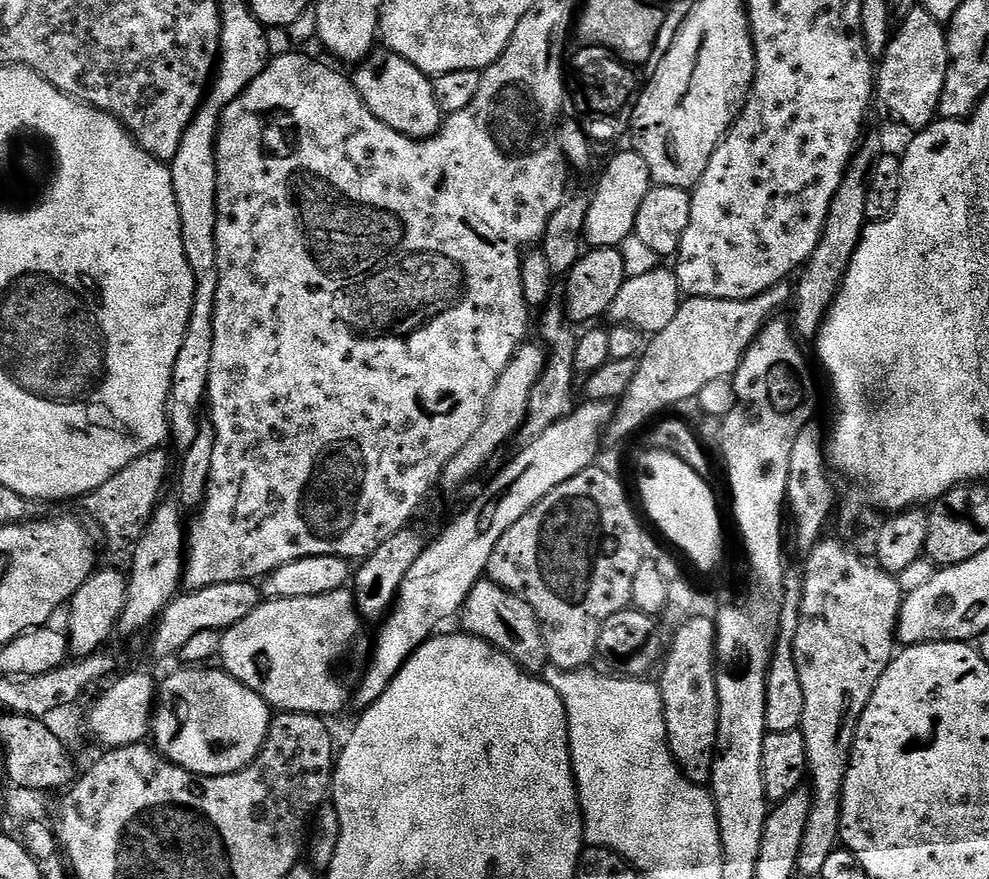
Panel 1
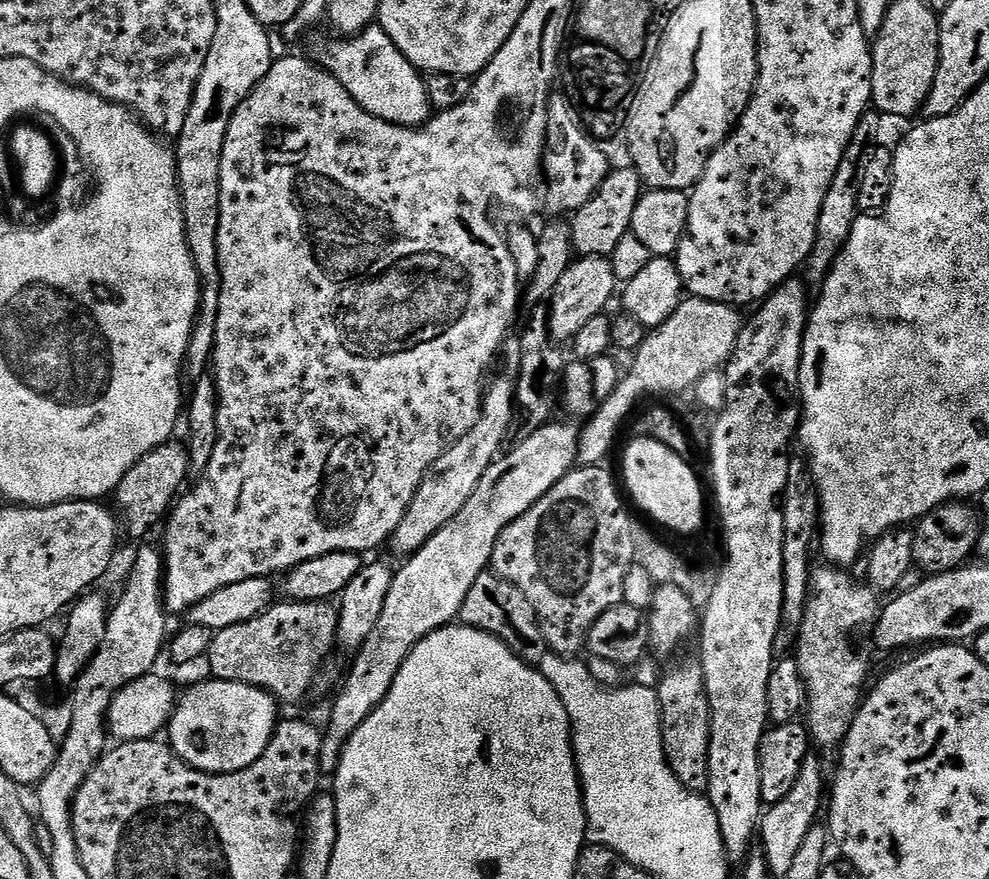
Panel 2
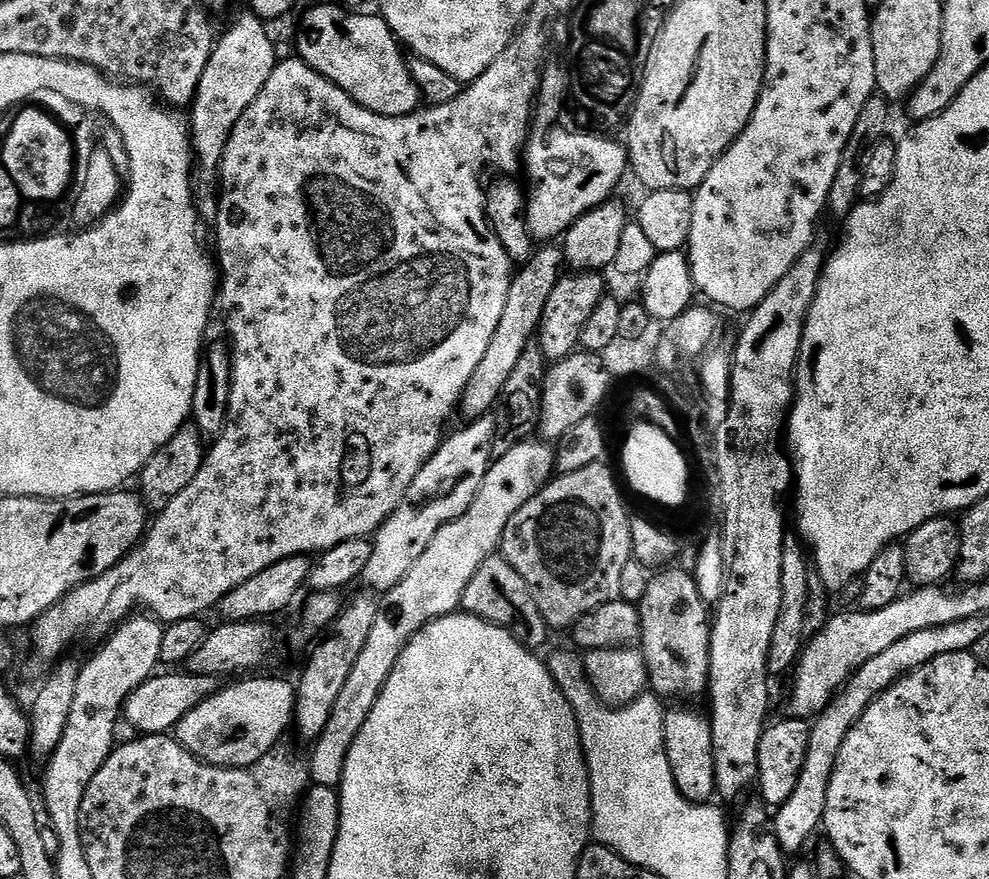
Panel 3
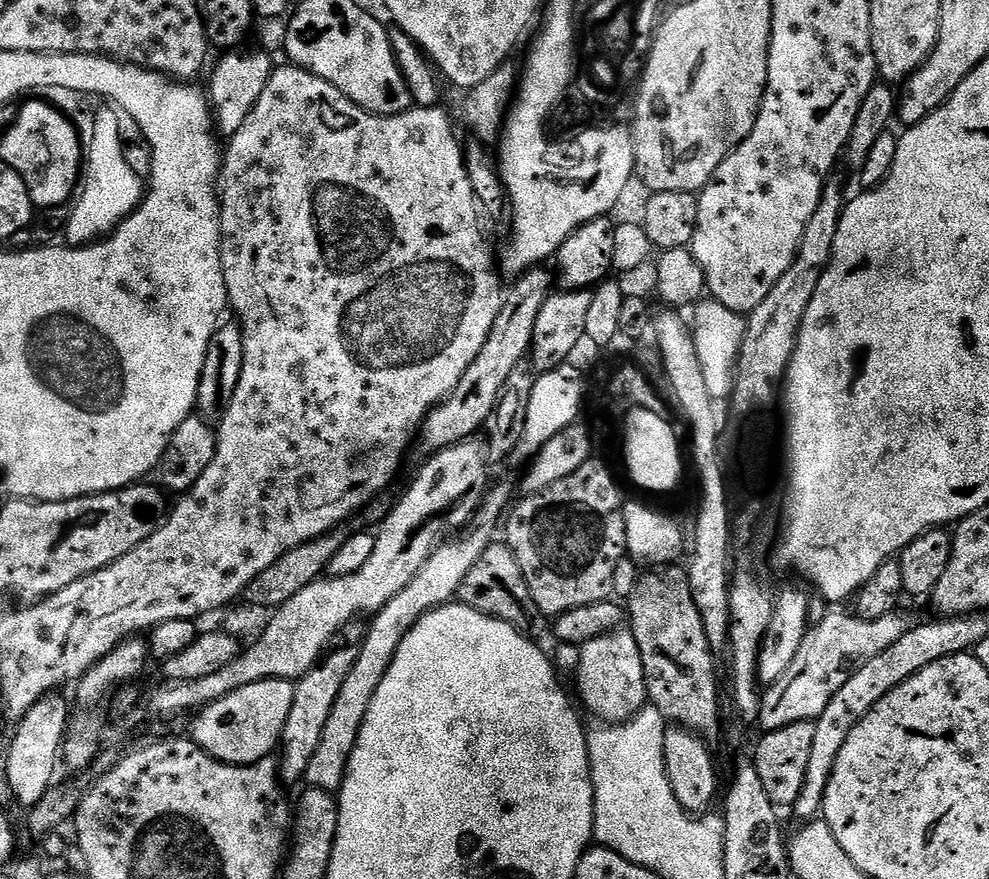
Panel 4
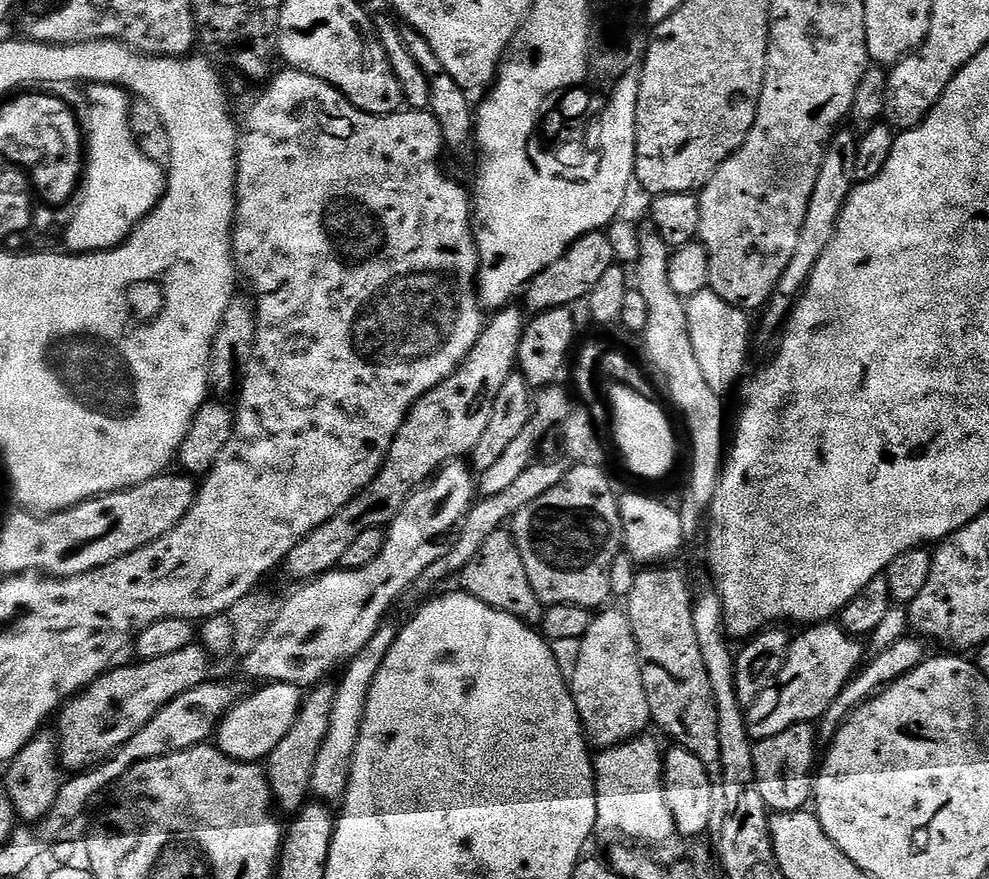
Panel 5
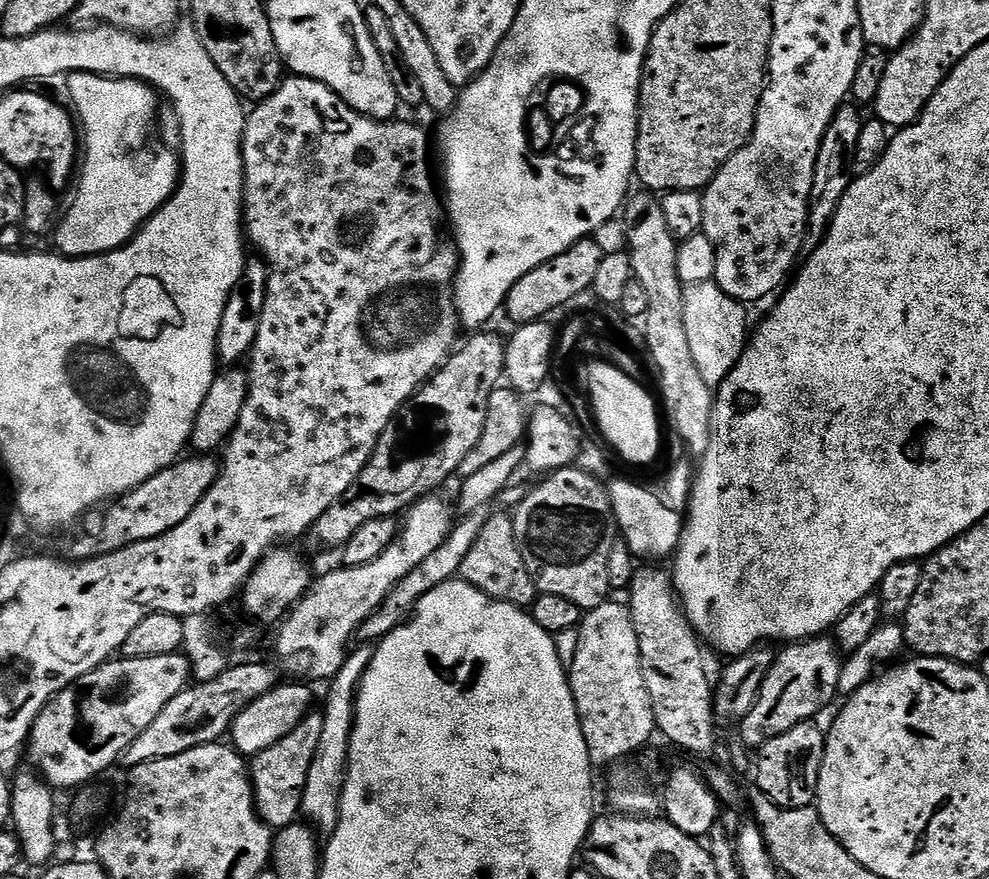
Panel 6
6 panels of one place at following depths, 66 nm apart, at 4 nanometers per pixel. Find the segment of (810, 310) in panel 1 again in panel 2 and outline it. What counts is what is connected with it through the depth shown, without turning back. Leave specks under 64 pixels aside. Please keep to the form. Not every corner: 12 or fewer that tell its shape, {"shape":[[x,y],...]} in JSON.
{"shape":[[881,113],[858,122],[822,198],[807,279],[823,281],[860,212]]}

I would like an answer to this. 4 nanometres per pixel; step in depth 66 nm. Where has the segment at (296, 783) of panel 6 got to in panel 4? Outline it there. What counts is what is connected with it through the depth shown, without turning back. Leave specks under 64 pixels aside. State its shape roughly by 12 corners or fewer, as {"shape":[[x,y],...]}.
{"shape":[[345,628],[295,681],[278,771],[304,780],[330,710],[360,653],[361,629]]}

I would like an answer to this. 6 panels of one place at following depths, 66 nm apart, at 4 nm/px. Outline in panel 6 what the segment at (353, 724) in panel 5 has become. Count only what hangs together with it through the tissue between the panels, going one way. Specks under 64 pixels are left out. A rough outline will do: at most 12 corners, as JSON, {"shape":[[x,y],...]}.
{"shape":[[353,647],[327,685],[322,738],[302,816],[320,834],[340,821],[356,693],[373,653]]}

